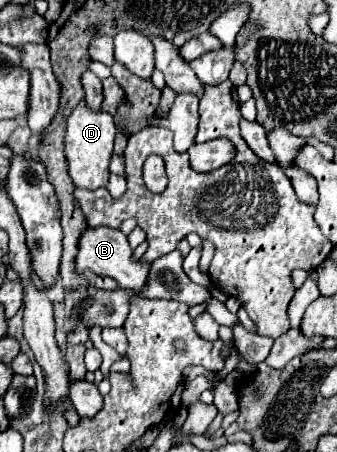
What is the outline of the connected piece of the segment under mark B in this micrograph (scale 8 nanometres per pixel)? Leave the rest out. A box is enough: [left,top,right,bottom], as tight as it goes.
[75,226,149,292]

